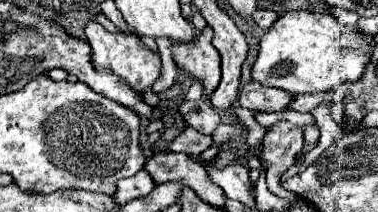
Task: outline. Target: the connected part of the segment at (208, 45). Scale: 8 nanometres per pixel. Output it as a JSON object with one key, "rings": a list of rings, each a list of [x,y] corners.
{"rings":[[[207,26],[197,34],[197,38],[189,44],[173,46],[173,58],[181,70],[185,70],[193,80],[203,84],[205,96],[211,98],[213,90],[221,80],[221,60],[219,52],[213,46],[213,30]]]}

